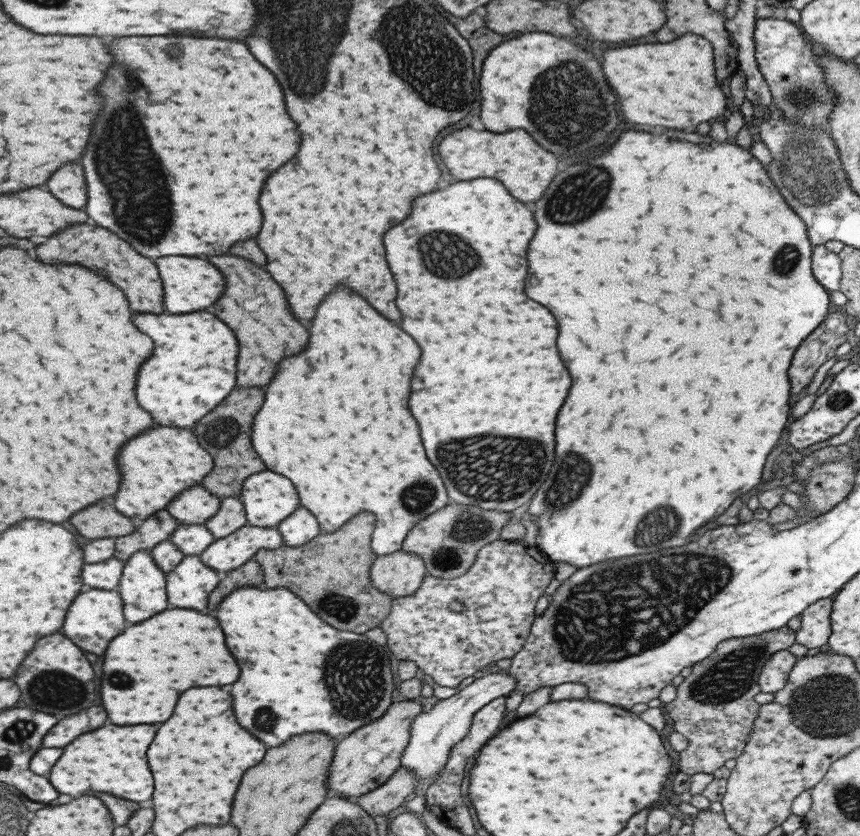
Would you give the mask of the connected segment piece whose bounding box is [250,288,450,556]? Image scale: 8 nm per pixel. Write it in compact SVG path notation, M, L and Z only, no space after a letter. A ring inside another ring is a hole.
M338 288L338 290L332 292L330 298L326 298L320 304L318 314L316 314L316 318L312 322L312 328L310 328L310 344L308 344L306 352L302 352L302 356L294 356L294 360L286 360L286 364L282 364L282 368L280 368L278 376L274 378L274 382L270 382L270 388L266 388L264 406L254 416L254 424L252 424L252 436L250 436L252 447L254 447L268 470L282 474L282 476L286 476L288 480L292 481L296 491L300 494L300 504L316 516L322 531L336 532L338 528L342 528L348 520L352 520L360 512L372 512L378 518L378 532L374 532L374 538L372 539L373 552L376 556L390 556L390 554L402 550L402 543L406 536L409 536L408 532L420 520L428 518L436 510L440 510L440 508L444 508L446 504L450 503L438 470L426 458L418 424L416 424L416 420L414 420L414 416L410 414L410 408L408 408L410 378L412 378L414 368L416 368L418 362L420 362L420 346L404 330L400 330L400 326L396 326L390 320L386 320L384 316L380 316L358 294L350 292L348 288Z

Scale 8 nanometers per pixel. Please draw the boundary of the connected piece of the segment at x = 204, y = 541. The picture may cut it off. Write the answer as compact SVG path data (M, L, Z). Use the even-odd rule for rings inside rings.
M178 523L169 540L178 546L184 556L200 556L215 541L205 524L182 523Z

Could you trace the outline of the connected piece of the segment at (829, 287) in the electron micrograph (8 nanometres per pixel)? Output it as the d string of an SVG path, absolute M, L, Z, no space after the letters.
M825 244L812 248L812 271L815 280L826 291L840 291L841 288L841 258L830 252Z

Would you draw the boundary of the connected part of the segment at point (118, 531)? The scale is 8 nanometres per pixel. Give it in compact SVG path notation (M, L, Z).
M106 502L92 504L90 508L78 512L70 520L76 530L90 540L111 538L118 536L128 536L136 530L137 522L128 516L122 516L120 512L114 510L114 506Z

